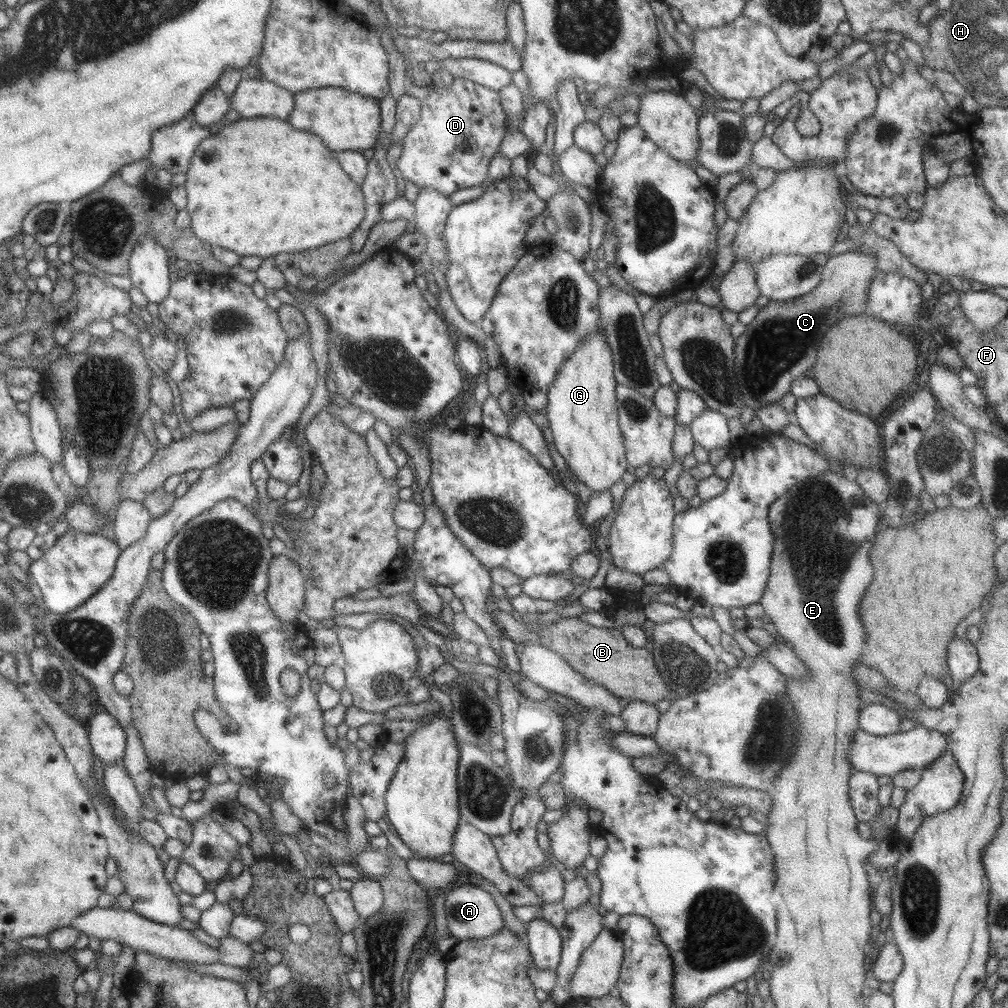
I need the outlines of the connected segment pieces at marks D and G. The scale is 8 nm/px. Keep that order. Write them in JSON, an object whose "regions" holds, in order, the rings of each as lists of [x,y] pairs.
{"regions":[[[[454,78],[449,87],[443,87],[436,81],[428,86],[427,95],[420,99],[419,120],[403,138],[403,148],[397,158],[396,167],[401,176],[413,182],[419,190],[431,187],[448,197],[457,189],[479,185],[487,178],[489,161],[506,132],[505,119],[506,114],[496,90],[462,78]]],[[[597,332],[588,334],[578,342],[576,350],[561,365],[555,380],[547,390],[546,419],[544,422],[550,428],[556,451],[562,456],[566,468],[574,480],[584,484],[593,492],[605,492],[615,482],[621,480],[622,472],[627,468],[624,442],[618,427],[618,412],[615,402],[615,378],[609,347],[604,341],[604,335]]]]}

